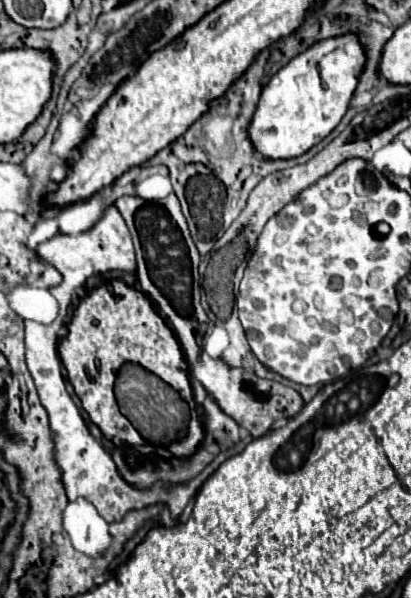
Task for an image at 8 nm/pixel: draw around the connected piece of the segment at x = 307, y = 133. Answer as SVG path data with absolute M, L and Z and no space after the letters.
M340 36L340 40L324 40L324 44L314 44L306 52L292 58L262 88L260 102L246 130L254 150L260 152L264 160L288 160L302 156L320 140L324 140L338 126L338 122L348 110L352 92L356 90L356 76L360 76L360 64L364 64L364 52L360 52L356 36Z

